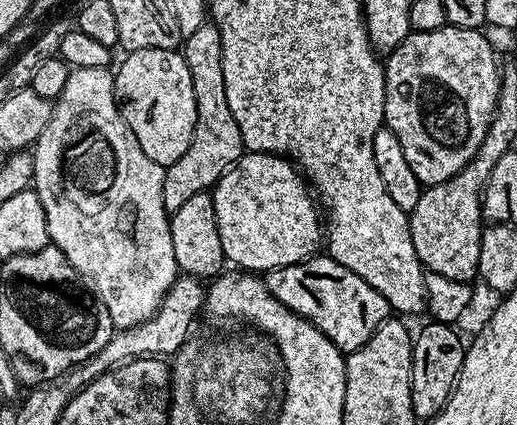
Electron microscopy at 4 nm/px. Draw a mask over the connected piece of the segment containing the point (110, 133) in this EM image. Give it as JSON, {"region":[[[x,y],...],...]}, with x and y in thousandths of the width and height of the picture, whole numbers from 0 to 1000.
{"region":[[[211,160],[135,162],[130,207],[122,207],[122,216],[103,240],[99,282],[91,282],[91,301],[83,301],[83,311],[74,320],[60,353],[68,386],[62,445],[72,449],[75,471],[83,471],[83,499],[91,499],[91,546],[97,572],[118,586],[122,602],[130,602],[135,621],[170,666],[188,704],[207,725],[221,769],[226,776],[255,776],[259,767],[277,762],[292,748],[308,727],[313,706],[325,696],[327,680],[346,649],[346,638],[338,612],[338,574],[331,574],[329,506],[321,504],[315,480],[317,398],[308,386],[300,386],[300,376],[286,372],[277,348],[269,348],[269,329],[261,329],[261,311],[253,311],[248,292],[238,282],[234,259],[226,249],[226,219],[219,214],[221,181],[221,167]]]}

